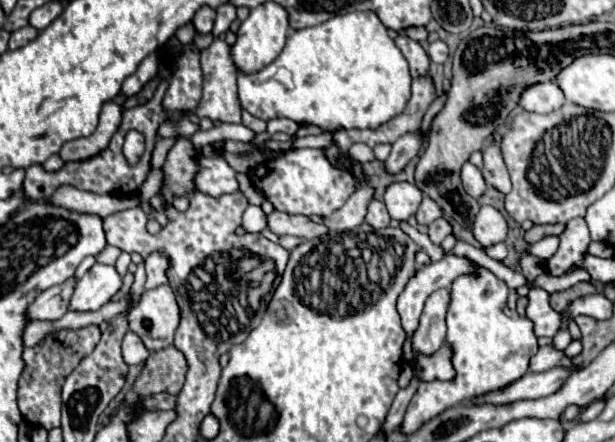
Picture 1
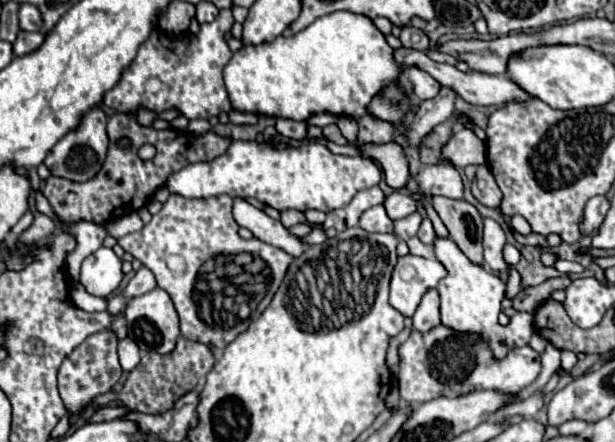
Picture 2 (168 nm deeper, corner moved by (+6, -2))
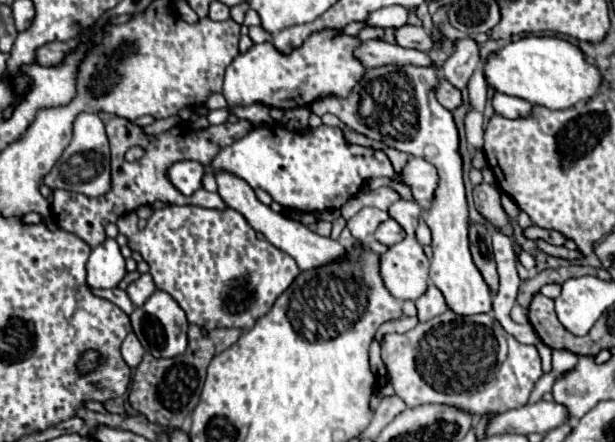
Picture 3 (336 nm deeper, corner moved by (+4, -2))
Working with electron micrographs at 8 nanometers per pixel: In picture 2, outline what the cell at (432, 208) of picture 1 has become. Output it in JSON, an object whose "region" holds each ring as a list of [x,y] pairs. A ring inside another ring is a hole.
{"region":[[[412,213],[410,217],[394,221],[394,235],[396,235],[396,239],[404,239],[406,241],[406,237],[414,237],[418,233],[420,221],[422,221],[420,213]]]}

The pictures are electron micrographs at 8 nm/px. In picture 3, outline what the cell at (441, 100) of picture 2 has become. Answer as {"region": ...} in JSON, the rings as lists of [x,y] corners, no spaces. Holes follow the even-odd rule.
{"region":[[[460,39],[456,43],[456,51],[450,55],[448,61],[442,65],[442,75],[456,87],[456,89],[466,89],[466,83],[474,69],[480,65],[478,59],[478,47],[474,39]]]}

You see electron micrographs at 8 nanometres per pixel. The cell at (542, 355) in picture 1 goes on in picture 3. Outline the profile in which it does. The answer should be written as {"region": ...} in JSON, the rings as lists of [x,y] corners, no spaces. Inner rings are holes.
{"region":[[[450,309],[440,317],[434,317],[432,321],[418,323],[404,335],[386,335],[382,343],[382,359],[396,395],[404,399],[408,407],[418,407],[424,403],[446,403],[468,409],[474,415],[486,415],[488,411],[502,413],[526,405],[534,383],[542,377],[540,355],[534,345],[522,345],[514,337],[508,337],[508,333],[502,333],[502,329],[498,329],[496,325],[496,319],[490,315],[482,317],[480,323],[480,315],[460,317]],[[498,345],[504,353],[502,359],[498,359]]]}

